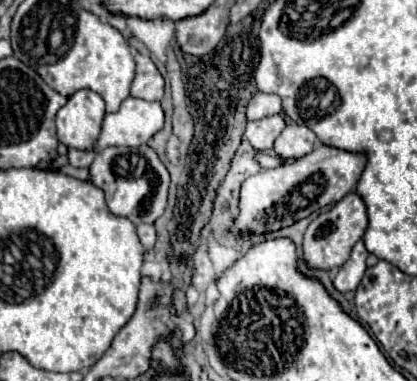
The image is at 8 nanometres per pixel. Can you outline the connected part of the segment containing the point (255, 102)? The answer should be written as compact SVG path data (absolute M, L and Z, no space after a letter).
M257 92L249 104L247 104L247 120L261 120L273 114L281 114L281 98L277 98L275 94L261 94Z

